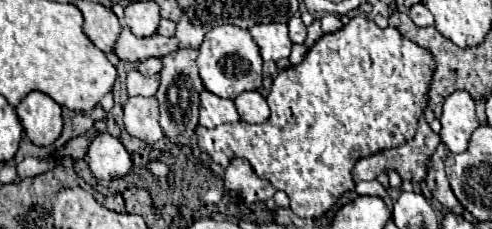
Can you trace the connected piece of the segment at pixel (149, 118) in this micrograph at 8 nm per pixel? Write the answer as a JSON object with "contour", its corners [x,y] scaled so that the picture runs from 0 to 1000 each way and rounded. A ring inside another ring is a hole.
{"contour":[[[276,419],[260,428],[252,463],[252,559],[260,585],[293,611],[297,629],[313,629],[333,603],[333,576],[321,541],[321,437]]]}

